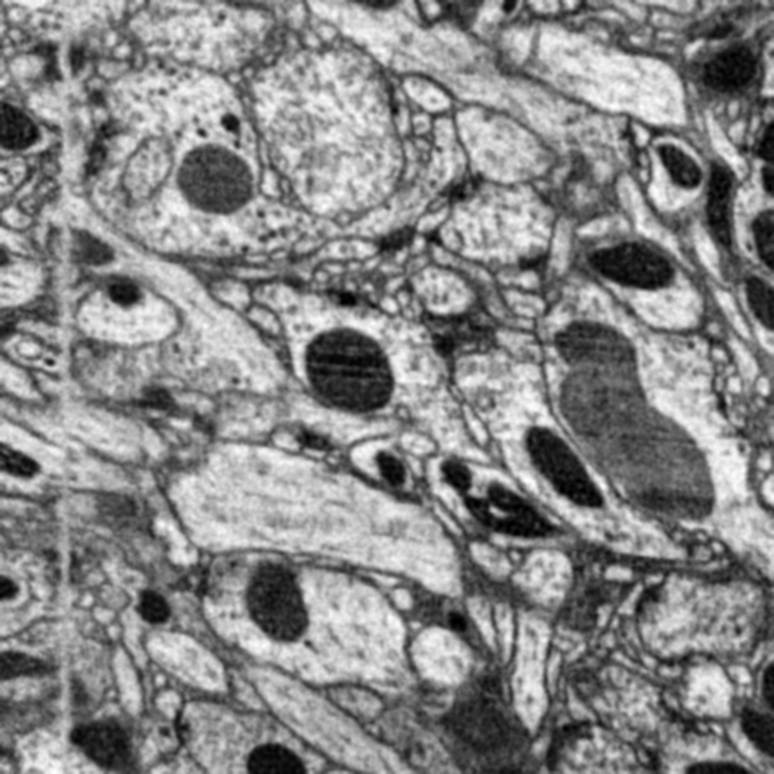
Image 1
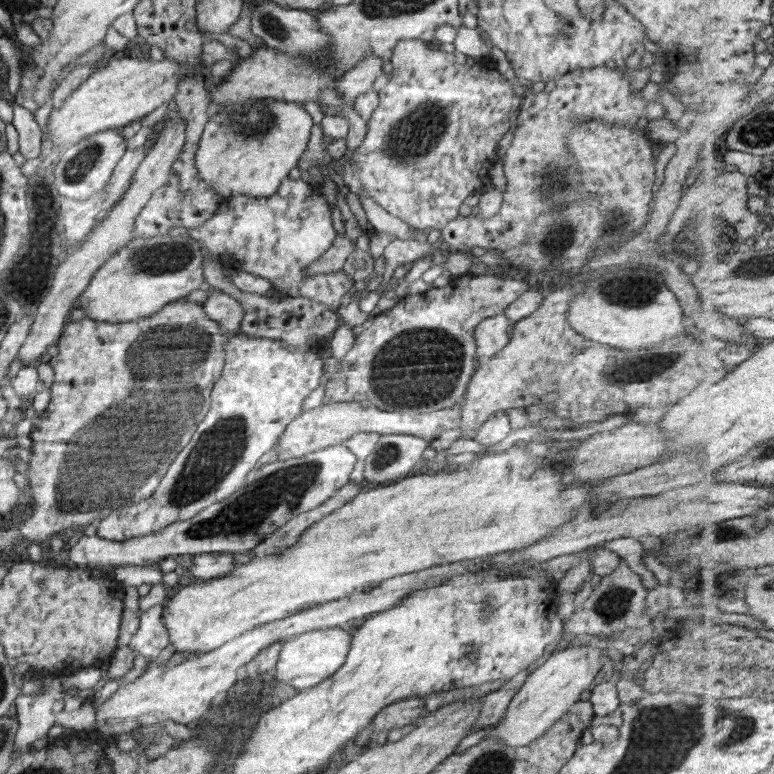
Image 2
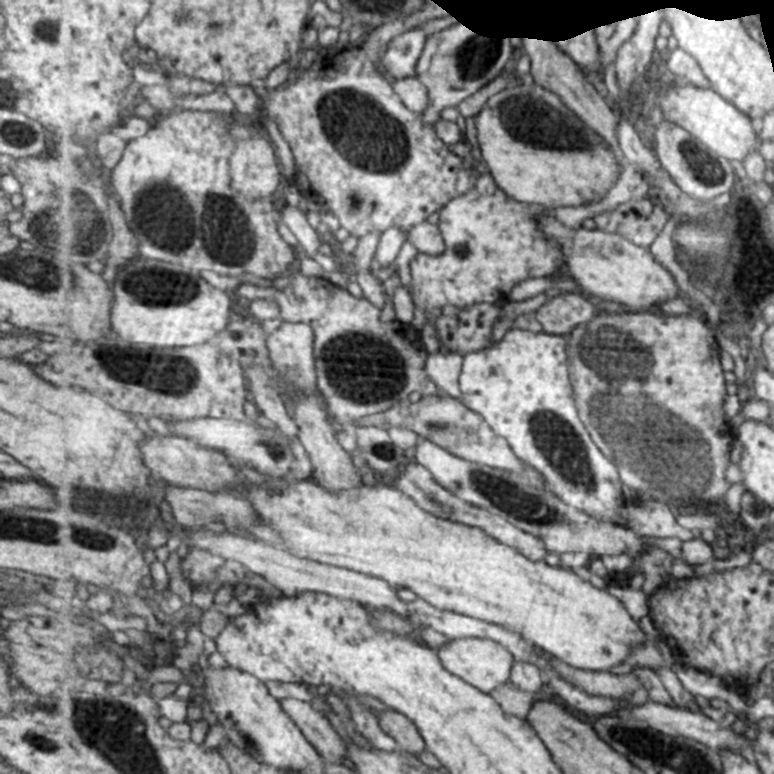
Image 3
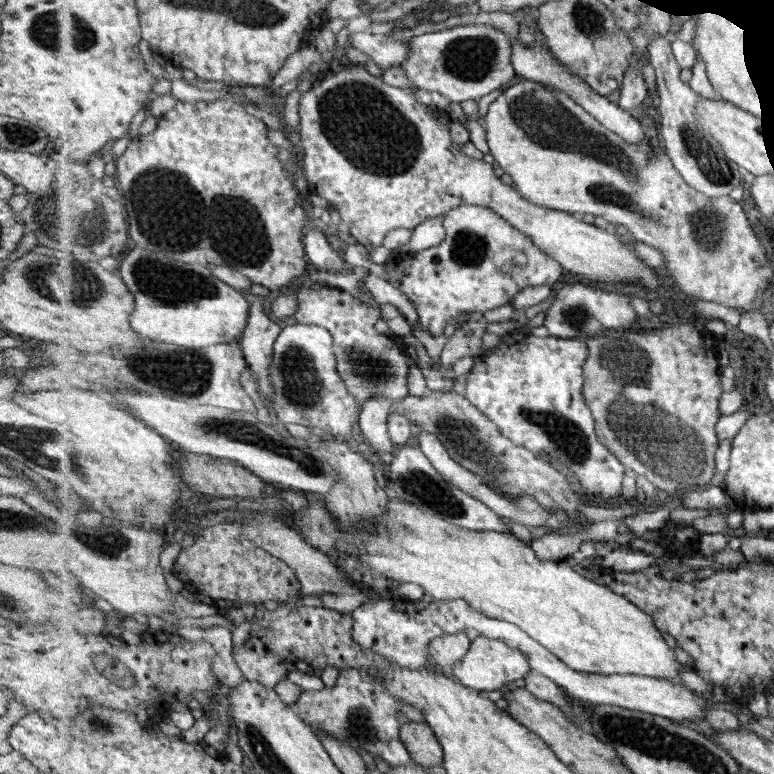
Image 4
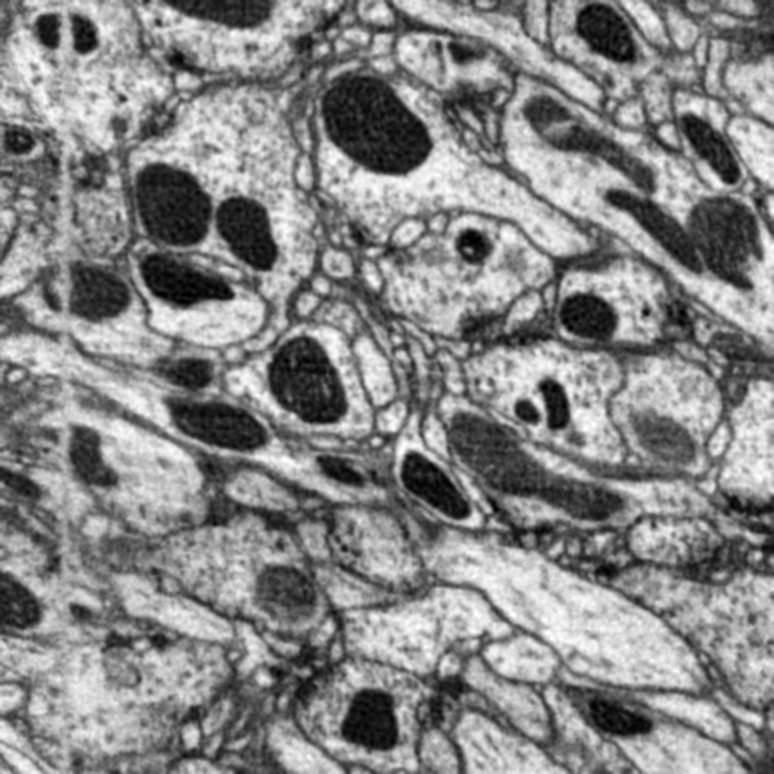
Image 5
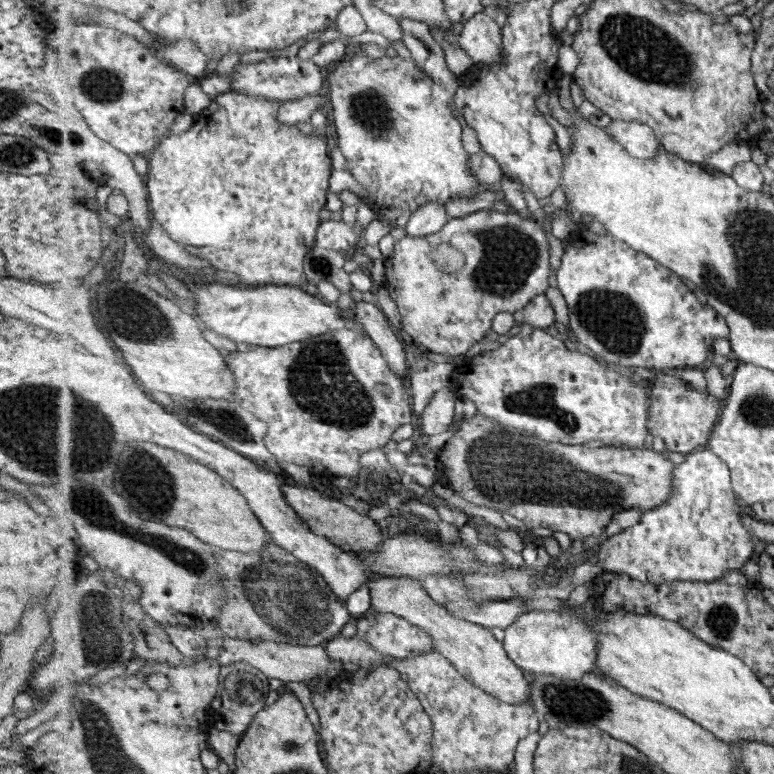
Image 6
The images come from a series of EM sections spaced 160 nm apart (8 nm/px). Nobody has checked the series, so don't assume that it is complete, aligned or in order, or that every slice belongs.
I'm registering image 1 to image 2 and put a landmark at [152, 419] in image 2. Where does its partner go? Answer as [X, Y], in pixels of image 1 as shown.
[621, 419]

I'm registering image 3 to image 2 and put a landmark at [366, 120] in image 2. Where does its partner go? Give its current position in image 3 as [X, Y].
[407, 120]

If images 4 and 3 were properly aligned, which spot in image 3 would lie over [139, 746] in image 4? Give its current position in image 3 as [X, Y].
[139, 746]

